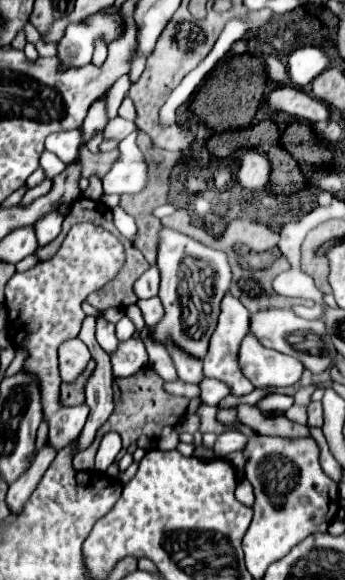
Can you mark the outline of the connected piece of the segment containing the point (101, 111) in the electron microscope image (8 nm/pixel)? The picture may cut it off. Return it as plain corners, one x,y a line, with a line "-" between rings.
103,93
97,101
93,101
91,107
89,107
89,111
87,111
87,117
85,117
85,121
83,121
83,137
85,137
85,143
91,141
91,139
93,139
99,131
103,131
105,125
109,123
105,97
107,97
107,93

